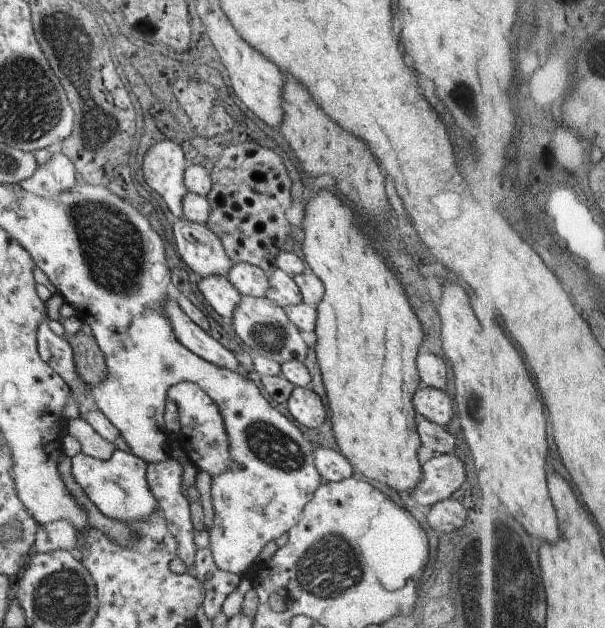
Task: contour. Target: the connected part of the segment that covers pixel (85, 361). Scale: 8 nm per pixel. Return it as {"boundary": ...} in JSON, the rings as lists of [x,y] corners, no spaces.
{"boundary":[[[87,323],[68,342],[74,353],[77,377],[89,386],[96,385],[106,376],[104,355],[94,340]]]}

